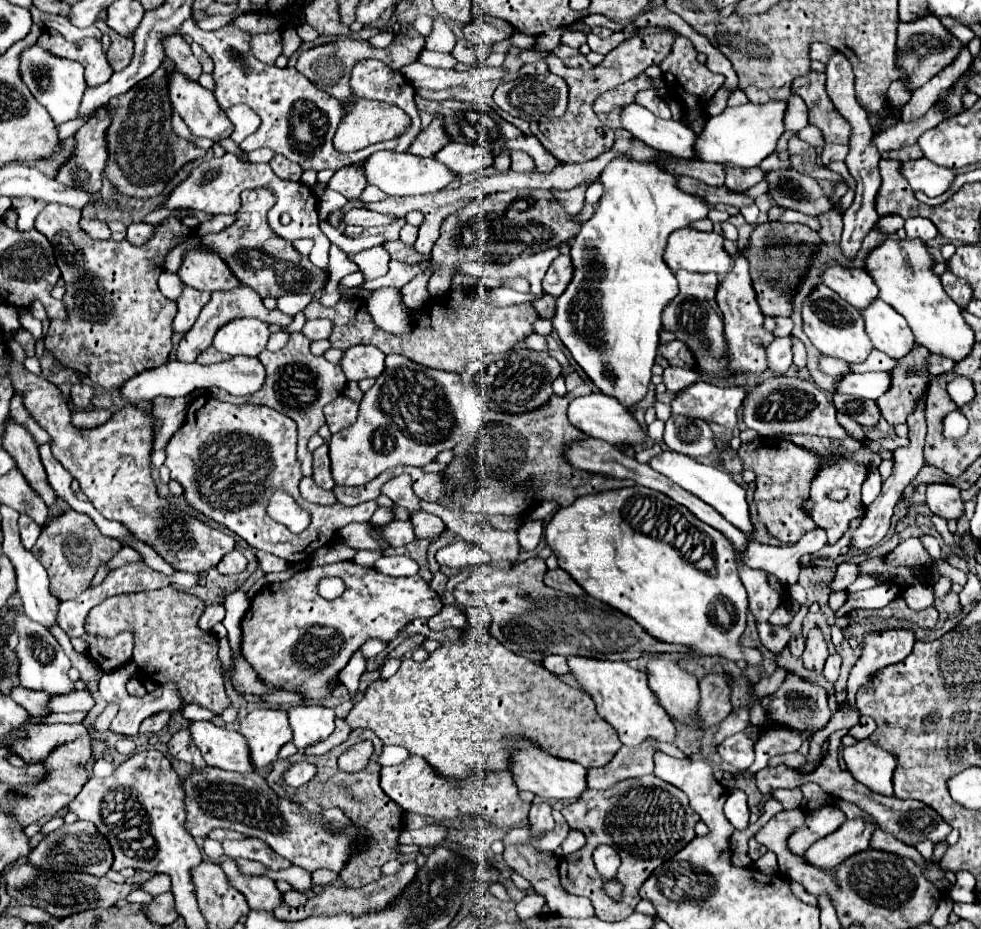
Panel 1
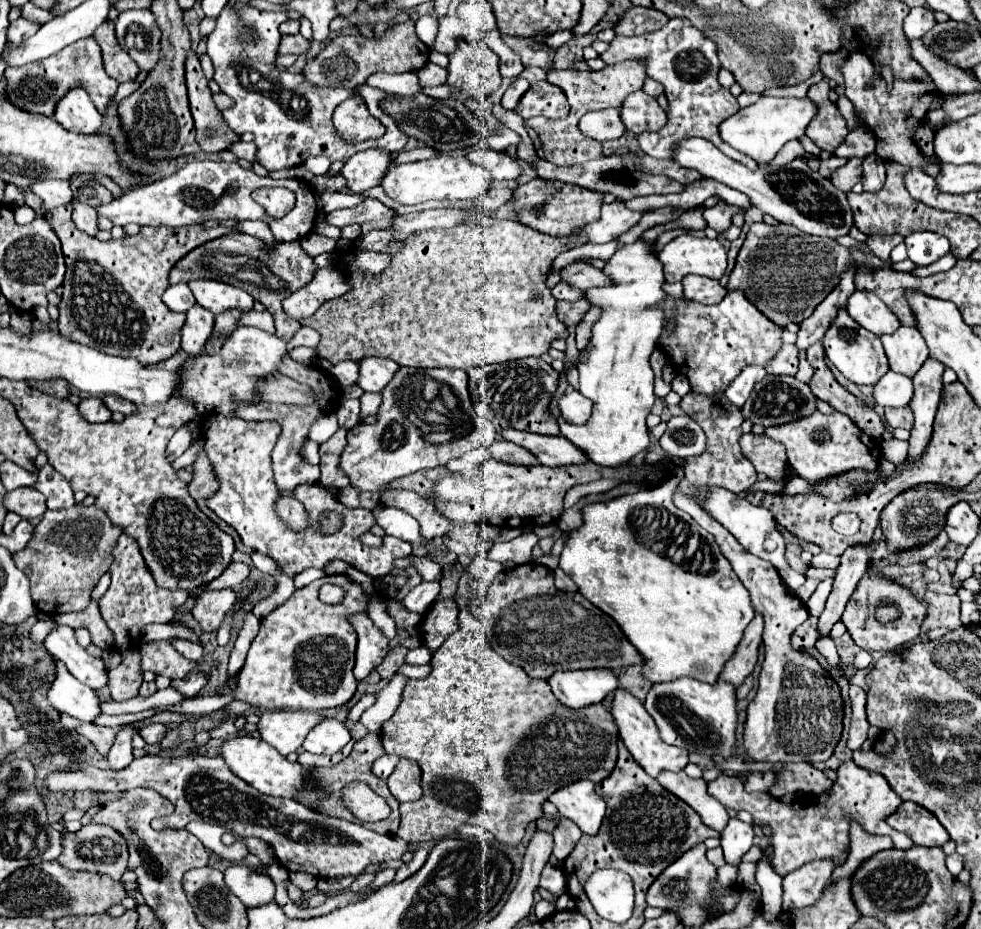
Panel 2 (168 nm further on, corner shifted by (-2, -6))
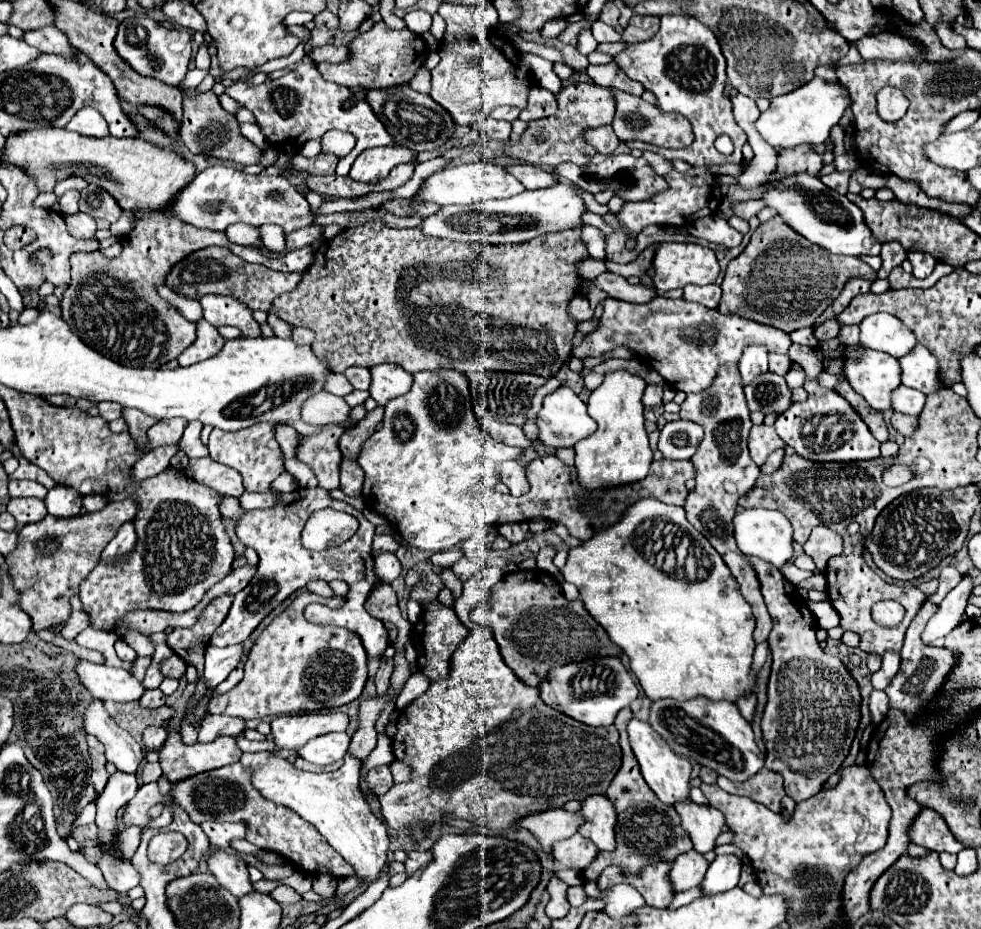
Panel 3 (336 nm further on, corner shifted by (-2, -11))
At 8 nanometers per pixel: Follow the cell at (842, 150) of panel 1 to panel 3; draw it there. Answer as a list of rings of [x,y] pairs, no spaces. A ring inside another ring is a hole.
[[[834,171],[834,173],[830,173],[830,175],[824,175],[824,177],[820,177],[830,189],[834,189],[834,191],[840,191],[840,193],[846,193],[846,187],[848,187],[848,179],[850,179],[850,171],[844,171],[844,173],[840,173],[840,171]]]

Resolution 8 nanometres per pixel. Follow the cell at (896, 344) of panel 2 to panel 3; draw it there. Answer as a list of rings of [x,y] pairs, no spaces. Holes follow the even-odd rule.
[[[920,343],[908,355],[900,357],[898,363],[902,369],[902,385],[918,389],[924,395],[930,395],[942,387],[938,379],[938,361]]]

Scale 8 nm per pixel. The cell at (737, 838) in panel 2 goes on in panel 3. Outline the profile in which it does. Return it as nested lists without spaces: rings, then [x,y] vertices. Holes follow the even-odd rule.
[[[716,855],[702,881],[704,893],[714,895],[734,889],[740,879],[740,867],[742,867],[742,859],[738,855]]]

